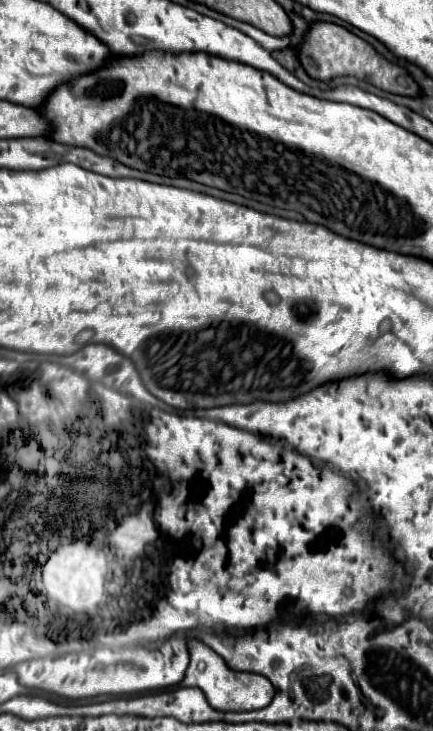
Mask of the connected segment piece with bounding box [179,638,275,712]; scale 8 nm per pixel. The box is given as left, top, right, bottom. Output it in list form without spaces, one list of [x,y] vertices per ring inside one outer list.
[[[191,638],[187,642],[189,648],[189,668],[185,672],[185,678],[179,686],[197,686],[205,692],[209,704],[219,710],[235,710],[235,712],[245,712],[245,710],[261,710],[265,704],[271,704],[275,696],[275,686],[261,674],[249,674],[249,672],[235,672],[227,666],[225,658],[219,656],[215,650],[211,650],[205,642]]]

